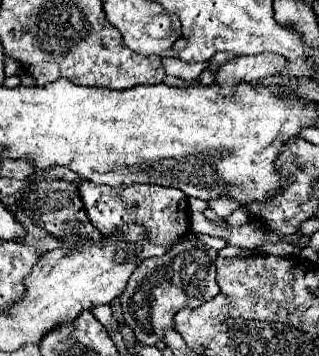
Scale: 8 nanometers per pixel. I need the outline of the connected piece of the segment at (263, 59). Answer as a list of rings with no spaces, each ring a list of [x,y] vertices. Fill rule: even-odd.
[[[255,54],[255,56],[237,56],[229,60],[215,72],[215,82],[221,86],[225,96],[233,94],[237,84],[255,82],[259,78],[271,78],[285,70],[285,58],[277,54]]]

